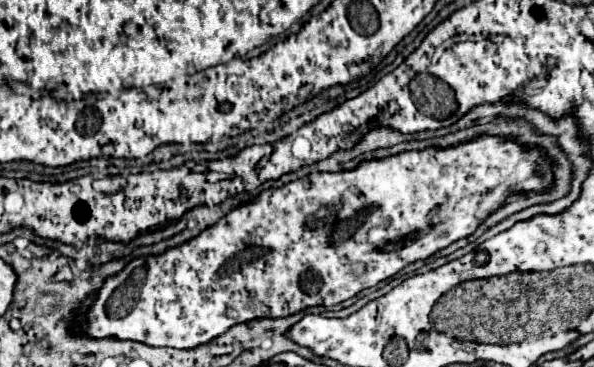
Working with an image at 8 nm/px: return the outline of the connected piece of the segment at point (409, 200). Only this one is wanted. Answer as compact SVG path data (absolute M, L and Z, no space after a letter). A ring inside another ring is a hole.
M481 134L479 138L473 138L469 142L455 144L455 146L449 146L449 148L431 146L431 148L425 148L425 150L405 150L405 152L399 152L399 154L389 156L389 158L363 160L353 170L315 172L315 174L307 176L309 188L305 186L305 178L293 180L293 182L289 182L289 184L285 184L281 188L267 188L261 194L257 194L251 202L233 208L227 216L223 216L217 224L205 228L199 236L195 236L195 238L191 238L191 240L187 240L187 242L183 242L179 246L167 248L159 256L135 258L119 274L107 276L103 286L99 288L93 304L87 310L77 308L73 312L73 322L69 324L69 332L75 334L75 336L83 334L83 336L89 336L89 338L95 338L95 340L117 338L117 340L141 342L141 344L147 344L147 346L171 346L171 348L179 348L179 350L191 350L191 348L207 344L213 338L225 334L235 324L243 324L243 322L257 320L257 318L285 318L285 316L293 316L293 314L297 314L297 312L301 312L305 308L311 308L311 306L335 306L335 304L339 304L339 302L343 302L347 298L353 298L363 288L373 288L379 282L391 278L393 274L403 270L407 264L411 264L415 260L425 260L425 258L433 256L435 252L447 248L455 240L469 238L489 214L497 212L505 204L507 196L511 196L511 194L535 194L535 192L541 194L545 190L551 190L553 184L555 184L553 166L555 166L555 160L553 160L553 156L549 156L549 152L543 146L527 148L525 144L519 144L517 140L513 140L513 136ZM375 228L379 228L381 234L371 234ZM415 232L419 232L419 236L415 240L405 242L405 246L401 250L397 250L397 252L379 252L377 250L387 242L395 242L395 240L405 238L405 236L415 234ZM357 264L363 266L361 274L355 272Z

